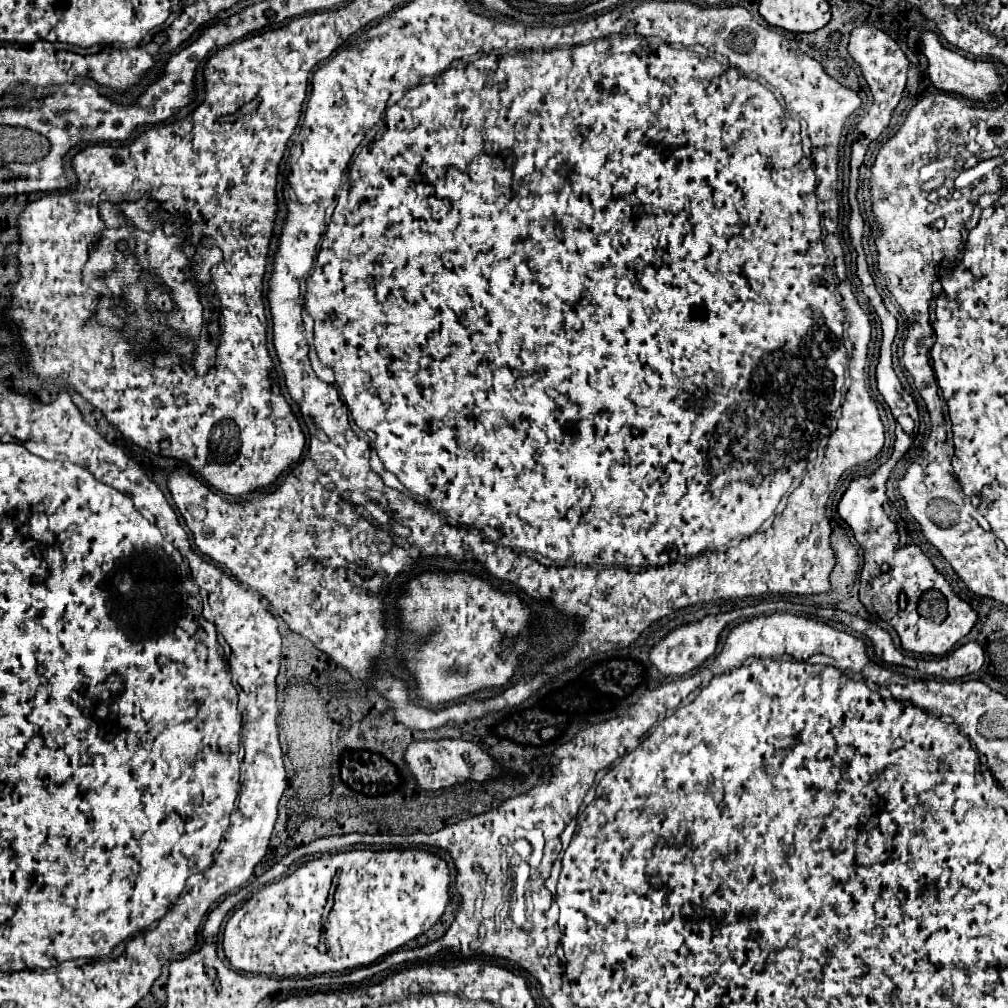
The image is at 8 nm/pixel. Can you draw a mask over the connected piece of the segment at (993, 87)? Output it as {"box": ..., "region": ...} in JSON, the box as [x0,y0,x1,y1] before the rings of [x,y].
{"box":[921,31,1001,101],"region":[[[925,31],[921,35],[921,41],[923,41],[923,53],[929,59],[931,83],[937,89],[943,89],[943,91],[949,91],[949,93],[961,93],[961,95],[965,95],[969,99],[983,99],[983,101],[999,91],[1001,79],[995,73],[995,67],[993,67],[991,61],[971,61],[971,59],[965,59],[963,55],[941,47],[939,37],[935,33],[931,33],[931,31]]]}

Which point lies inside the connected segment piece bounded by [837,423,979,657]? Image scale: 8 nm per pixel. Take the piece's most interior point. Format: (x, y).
(894, 576)

